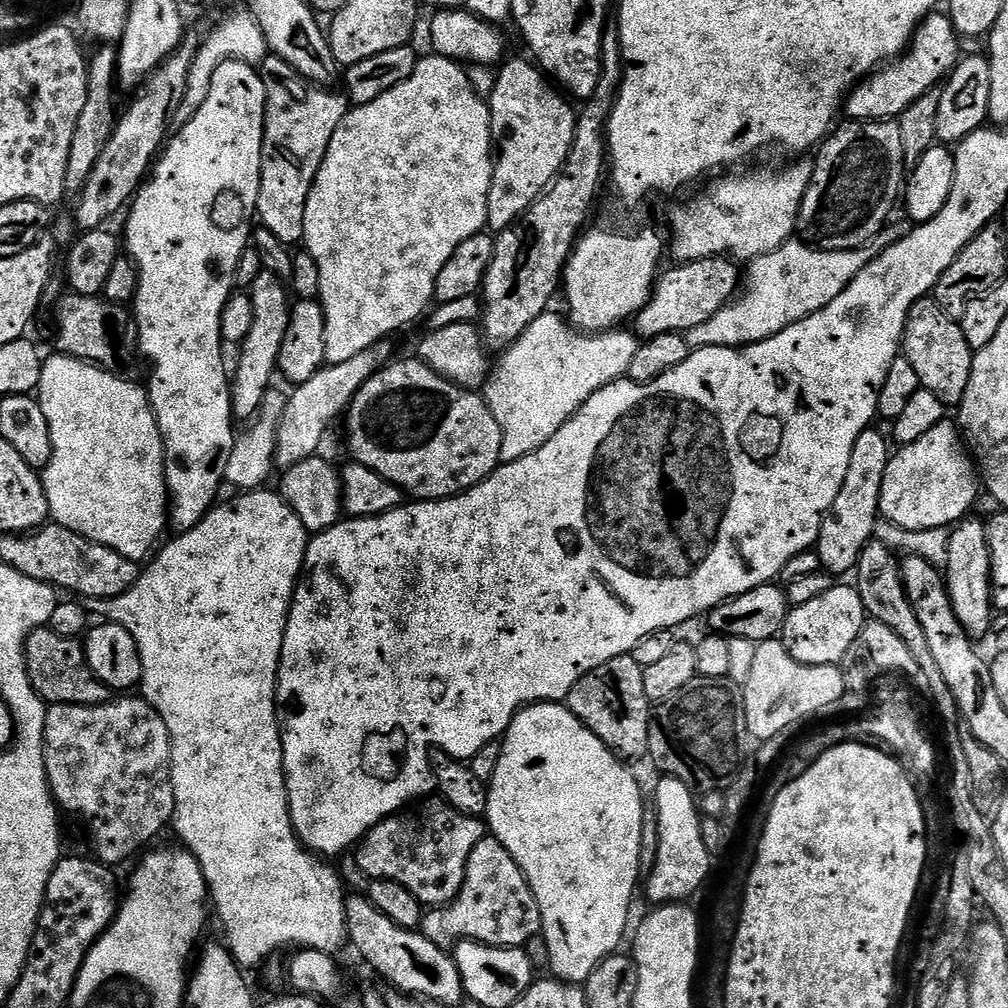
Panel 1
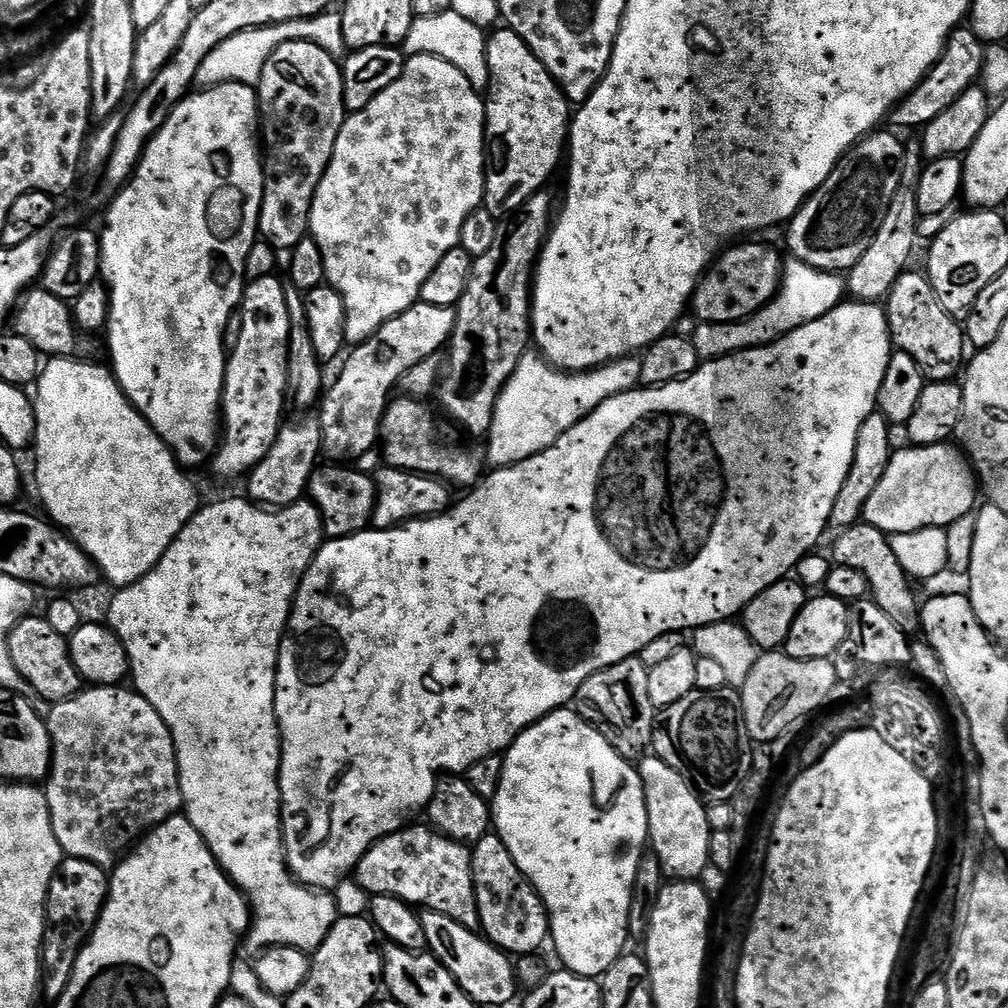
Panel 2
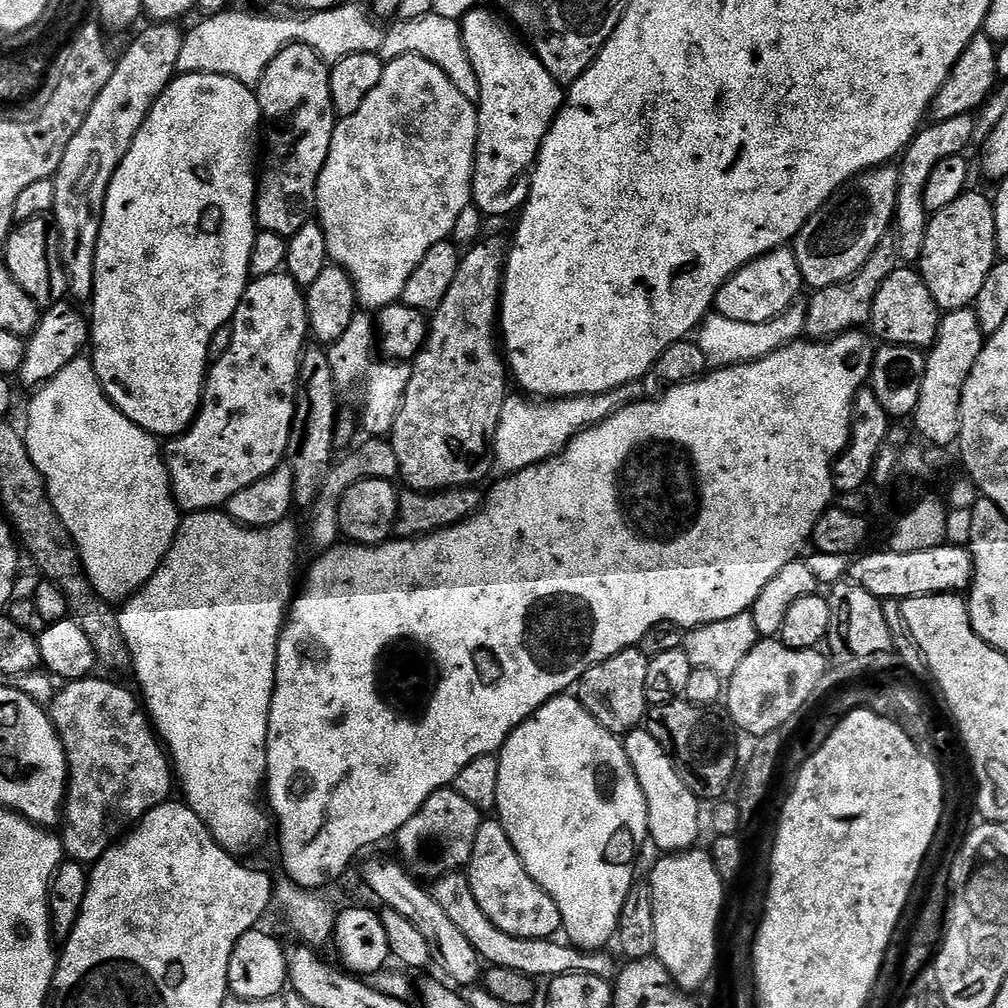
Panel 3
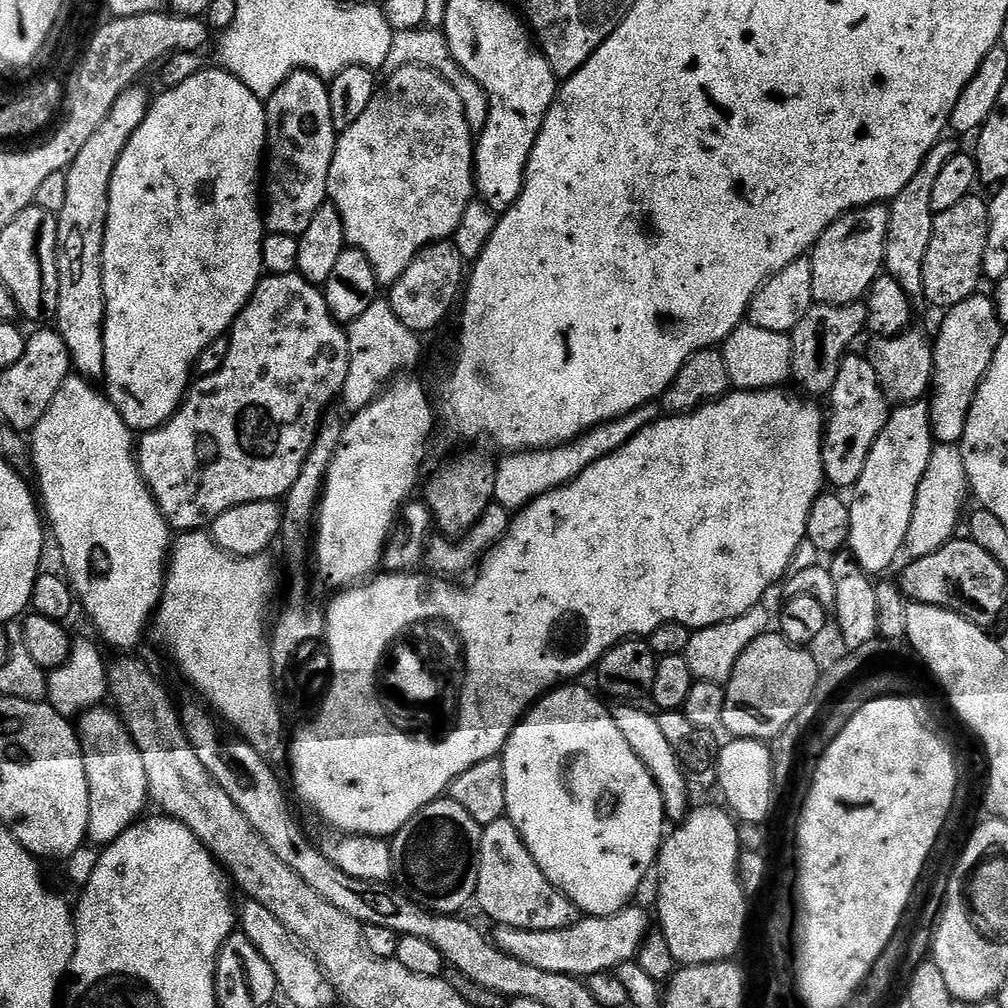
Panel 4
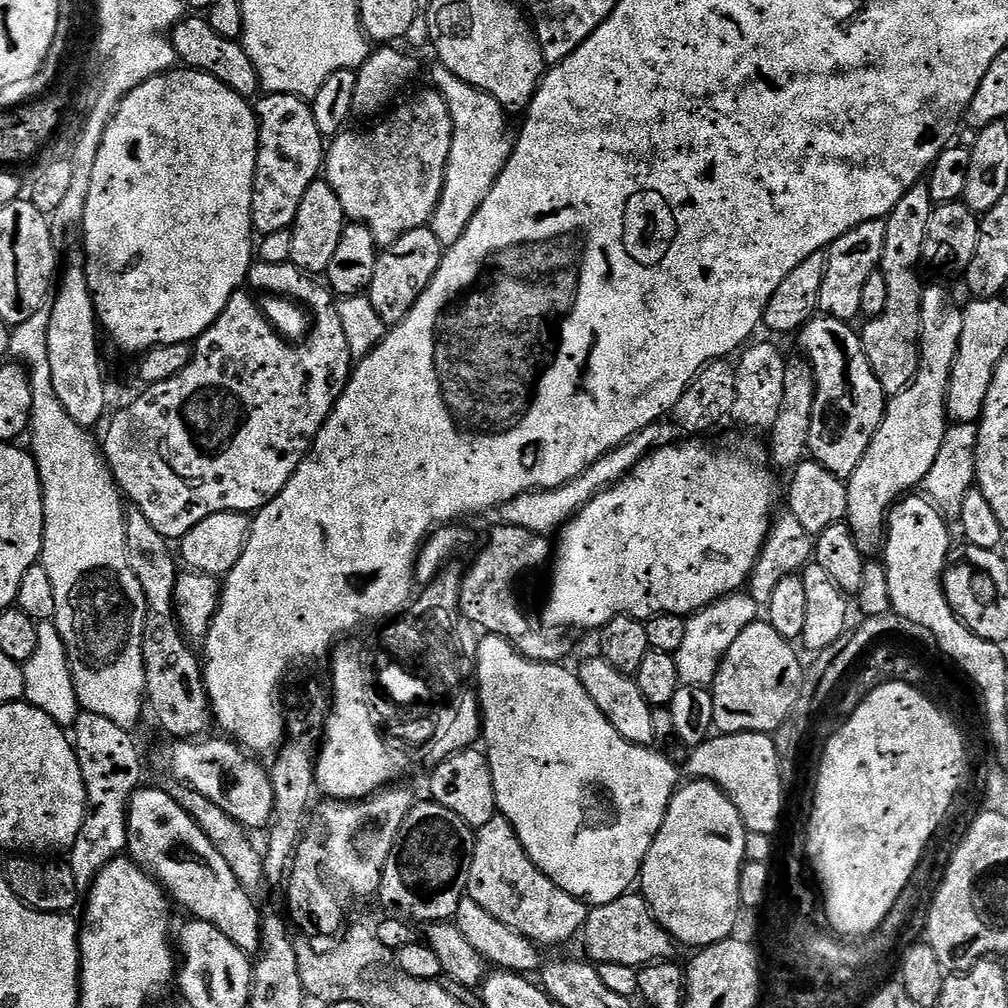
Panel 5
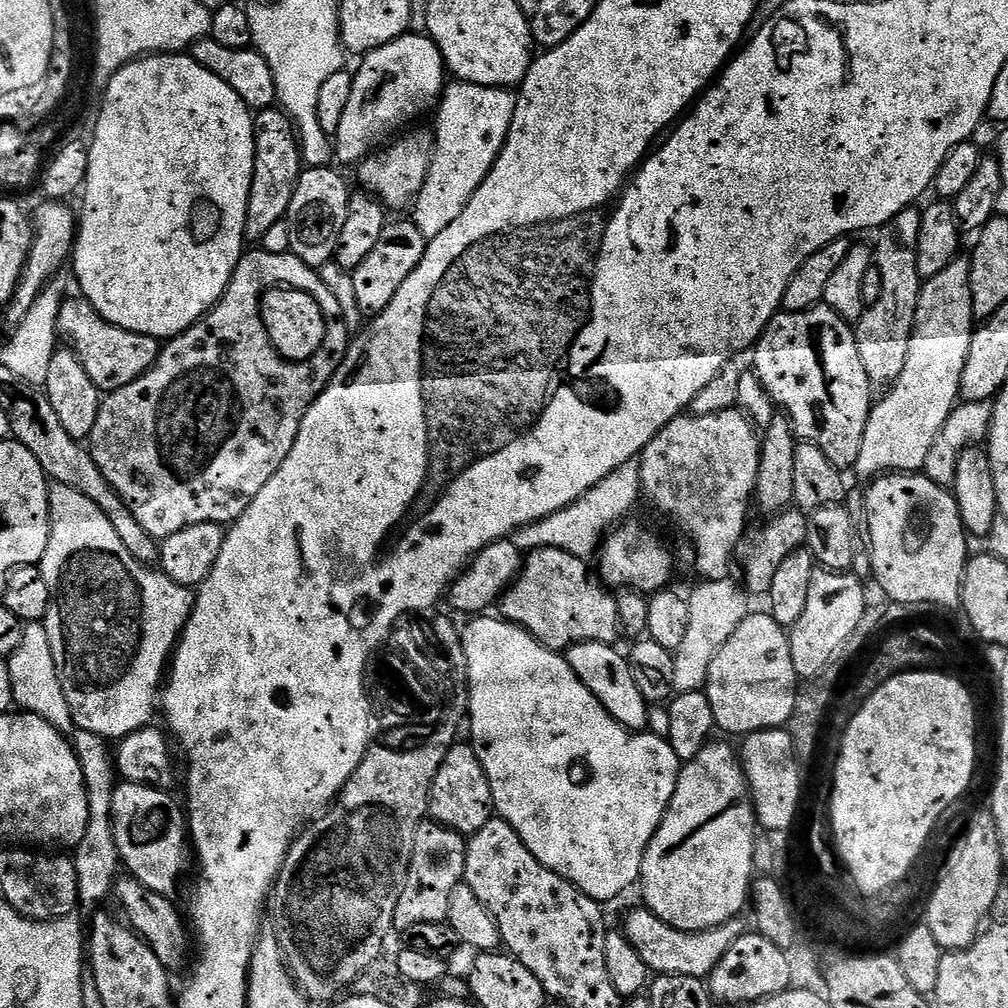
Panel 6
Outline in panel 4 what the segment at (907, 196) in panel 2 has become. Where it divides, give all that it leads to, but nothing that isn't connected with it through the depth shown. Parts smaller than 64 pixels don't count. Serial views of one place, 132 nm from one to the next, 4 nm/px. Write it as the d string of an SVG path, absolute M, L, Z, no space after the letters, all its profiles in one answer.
M857 302L854 304L817 304L813 303L812 309L804 315L802 318L802 322L798 322L798 326L794 329L792 329L790 335L792 338L792 374L791 374L791 379L793 381L796 380L796 384L801 393L805 397L808 398L824 398L827 397L828 393L831 392L832 387L834 386L834 382L838 378L838 370L840 369L840 364L841 362L844 361L844 357L849 355L850 349L848 348L851 346L852 343L855 342L856 339L859 338L860 335L865 335L866 329L868 326L868 310L867 307L863 303Z

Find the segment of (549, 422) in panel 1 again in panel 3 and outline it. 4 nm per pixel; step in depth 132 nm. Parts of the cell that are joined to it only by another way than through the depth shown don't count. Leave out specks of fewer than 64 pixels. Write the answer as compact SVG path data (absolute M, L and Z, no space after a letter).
M643 383L627 384L597 396L569 396L567 398L525 398L509 395L502 406L496 437L492 439L492 462L501 477L512 476L543 460L551 460L567 448L568 443L587 428L593 428L631 404L645 399Z

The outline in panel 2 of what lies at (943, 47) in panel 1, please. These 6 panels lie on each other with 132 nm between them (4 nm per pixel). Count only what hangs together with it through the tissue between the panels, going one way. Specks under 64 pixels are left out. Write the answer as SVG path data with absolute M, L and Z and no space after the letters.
M971 27L957 28L948 40L943 56L928 71L926 79L905 100L896 105L890 117L890 124L893 124L891 127L922 130L927 124L934 122L934 118L938 118L942 110L950 110L950 106L954 106L954 102L958 102L958 98L962 98L962 94L981 79L985 47L985 41L979 40L972 33Z

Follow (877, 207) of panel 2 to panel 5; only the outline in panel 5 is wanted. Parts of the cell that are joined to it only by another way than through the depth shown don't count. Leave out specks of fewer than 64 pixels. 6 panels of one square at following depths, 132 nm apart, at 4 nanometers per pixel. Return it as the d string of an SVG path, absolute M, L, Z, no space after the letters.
M884 220L862 222L862 226L854 226L842 238L835 240L826 249L828 261L826 274L822 278L819 311L835 320L855 321L860 316L862 306L862 289L870 274L878 271L880 259L886 246L886 223Z

